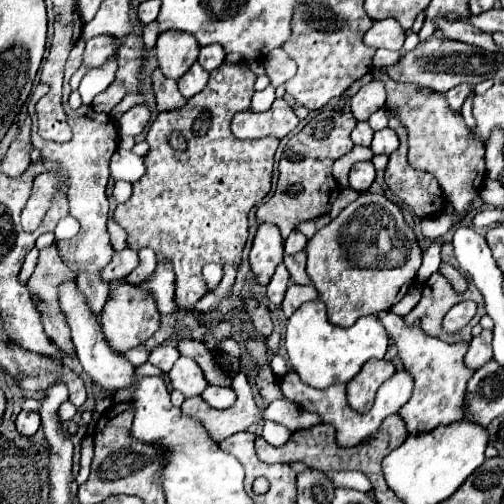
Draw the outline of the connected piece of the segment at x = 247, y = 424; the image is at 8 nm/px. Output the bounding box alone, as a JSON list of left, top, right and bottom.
[181,372,261,442]

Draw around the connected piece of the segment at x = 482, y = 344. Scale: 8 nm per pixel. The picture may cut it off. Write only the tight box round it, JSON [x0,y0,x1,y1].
[465,330,493,370]

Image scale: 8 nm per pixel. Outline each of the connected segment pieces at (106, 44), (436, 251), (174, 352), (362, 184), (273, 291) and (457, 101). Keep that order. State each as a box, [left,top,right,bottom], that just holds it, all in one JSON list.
[[85,36,119,68],[417,242,442,284],[149,344,179,372],[349,162,375,194],[267,262,289,306],[445,84,471,110]]

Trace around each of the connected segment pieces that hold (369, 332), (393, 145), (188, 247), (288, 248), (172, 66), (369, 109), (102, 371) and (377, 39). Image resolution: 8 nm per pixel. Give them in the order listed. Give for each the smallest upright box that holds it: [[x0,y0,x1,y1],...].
[[285,300,389,390],[369,128,399,156],[113,64,279,314],[285,230,307,254],[155,30,199,80],[351,80,385,120],[59,280,135,396],[363,18,405,50]]

